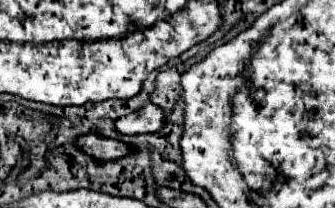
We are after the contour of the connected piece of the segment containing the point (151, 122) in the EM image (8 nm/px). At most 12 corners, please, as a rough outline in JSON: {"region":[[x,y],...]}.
{"region":[[148,103],[120,117],[122,135],[154,133],[164,127],[164,113]]}

